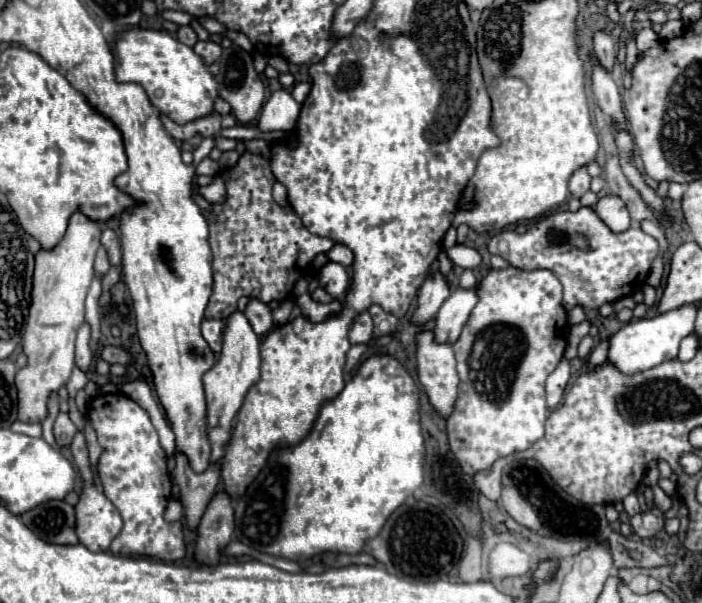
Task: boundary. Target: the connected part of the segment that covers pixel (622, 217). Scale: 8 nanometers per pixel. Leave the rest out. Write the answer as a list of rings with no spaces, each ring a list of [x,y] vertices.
[[[603,196],[595,204],[595,212],[613,232],[625,232],[631,226],[629,212],[623,200],[619,200],[619,196]]]

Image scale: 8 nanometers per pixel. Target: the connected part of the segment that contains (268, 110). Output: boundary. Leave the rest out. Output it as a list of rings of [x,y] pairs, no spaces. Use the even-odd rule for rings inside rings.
[[[281,88],[273,92],[267,104],[263,106],[257,126],[261,132],[273,132],[273,130],[291,132],[291,126],[297,124],[299,110],[301,110],[301,104],[293,100],[289,90]]]

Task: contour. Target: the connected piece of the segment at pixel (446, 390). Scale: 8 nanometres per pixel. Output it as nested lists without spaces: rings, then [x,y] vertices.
[[[421,330],[415,336],[415,342],[419,382],[423,384],[431,406],[439,412],[439,416],[447,418],[453,410],[459,392],[453,346],[435,342],[433,330]]]

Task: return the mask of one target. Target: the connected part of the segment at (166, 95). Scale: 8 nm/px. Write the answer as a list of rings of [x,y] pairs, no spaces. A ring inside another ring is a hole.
[[[127,30],[115,40],[115,74],[119,82],[141,84],[151,100],[151,104],[177,124],[187,124],[197,118],[205,118],[213,112],[215,98],[219,98],[219,84],[215,76],[207,70],[207,64],[199,54],[193,52],[187,44],[179,42],[165,30]]]

